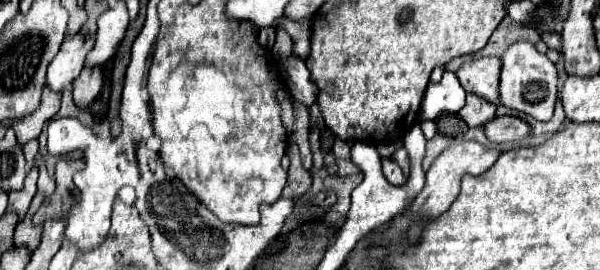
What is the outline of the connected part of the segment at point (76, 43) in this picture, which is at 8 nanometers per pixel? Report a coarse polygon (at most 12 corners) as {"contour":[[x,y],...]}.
{"contour":[[67,36],[47,68],[57,94],[81,74],[93,38]]}

